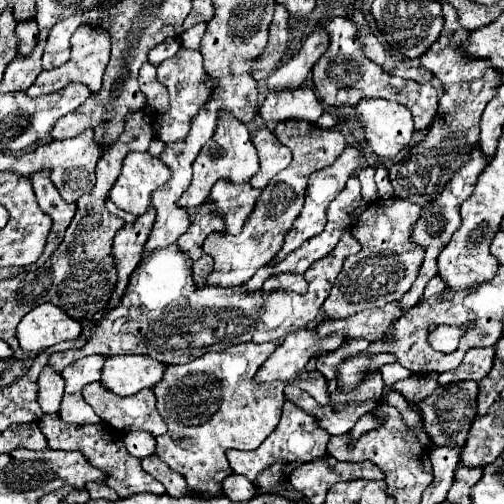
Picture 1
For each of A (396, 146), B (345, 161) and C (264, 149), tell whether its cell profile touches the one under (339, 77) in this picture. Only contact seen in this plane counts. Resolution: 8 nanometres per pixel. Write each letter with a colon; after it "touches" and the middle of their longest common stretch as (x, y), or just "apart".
A: touches (394, 101)
B: apart
C: apart

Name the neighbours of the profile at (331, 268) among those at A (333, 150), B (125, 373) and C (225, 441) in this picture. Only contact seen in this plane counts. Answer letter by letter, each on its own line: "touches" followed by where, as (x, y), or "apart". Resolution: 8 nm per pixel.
A: touches (223, 287)
B: touches (138, 354)
C: touches (221, 351)

